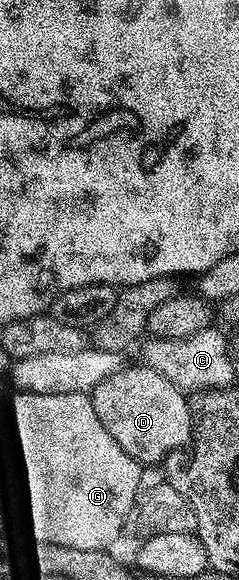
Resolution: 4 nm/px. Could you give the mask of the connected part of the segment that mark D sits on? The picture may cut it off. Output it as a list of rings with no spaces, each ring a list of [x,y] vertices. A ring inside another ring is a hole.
[[[124,365],[122,370],[113,372],[95,389],[89,397],[95,405],[101,424],[121,444],[126,454],[140,464],[159,462],[166,454],[188,445],[193,438],[193,423],[189,398],[184,391],[178,390],[161,372],[151,366]]]

